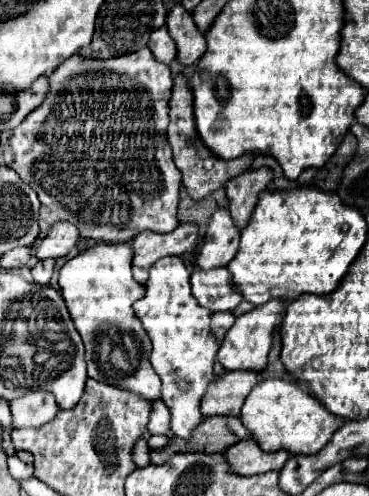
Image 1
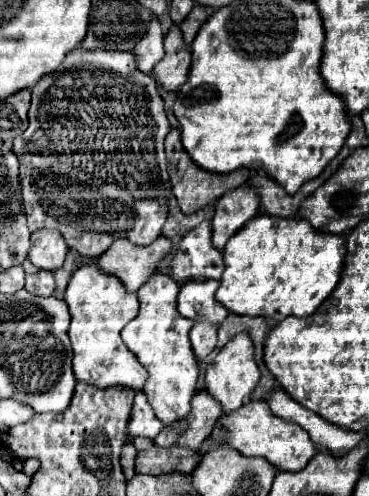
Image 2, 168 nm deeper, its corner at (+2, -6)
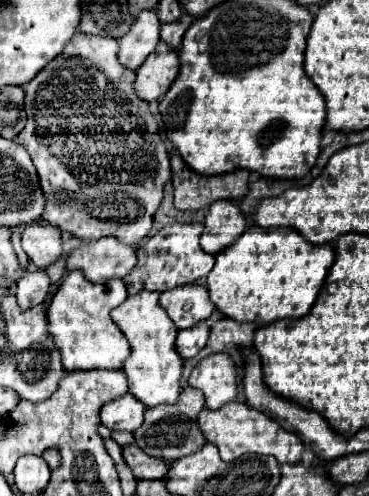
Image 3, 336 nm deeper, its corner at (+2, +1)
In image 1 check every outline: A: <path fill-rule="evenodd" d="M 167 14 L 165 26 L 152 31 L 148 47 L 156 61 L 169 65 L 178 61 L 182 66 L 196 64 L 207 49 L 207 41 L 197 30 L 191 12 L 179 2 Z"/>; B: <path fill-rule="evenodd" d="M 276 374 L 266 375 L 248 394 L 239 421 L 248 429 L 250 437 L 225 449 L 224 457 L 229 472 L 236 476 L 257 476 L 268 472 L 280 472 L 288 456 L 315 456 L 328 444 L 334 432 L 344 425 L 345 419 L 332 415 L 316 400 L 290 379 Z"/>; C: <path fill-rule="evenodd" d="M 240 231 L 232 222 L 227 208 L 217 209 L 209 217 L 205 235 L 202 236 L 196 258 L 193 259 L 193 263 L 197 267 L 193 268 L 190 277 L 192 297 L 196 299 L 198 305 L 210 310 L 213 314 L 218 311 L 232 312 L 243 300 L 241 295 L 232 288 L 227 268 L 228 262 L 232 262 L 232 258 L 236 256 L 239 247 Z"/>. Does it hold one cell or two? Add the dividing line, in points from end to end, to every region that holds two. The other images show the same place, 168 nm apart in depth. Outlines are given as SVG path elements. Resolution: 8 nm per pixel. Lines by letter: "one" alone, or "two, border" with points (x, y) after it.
A: two, border (165, 25), (169, 36), (175, 44), (176, 60)
B: two, border (250, 436), (265, 452), (282, 449), (289, 455)
C: two, border (197, 266), (203, 269), (220, 266), (226, 267)

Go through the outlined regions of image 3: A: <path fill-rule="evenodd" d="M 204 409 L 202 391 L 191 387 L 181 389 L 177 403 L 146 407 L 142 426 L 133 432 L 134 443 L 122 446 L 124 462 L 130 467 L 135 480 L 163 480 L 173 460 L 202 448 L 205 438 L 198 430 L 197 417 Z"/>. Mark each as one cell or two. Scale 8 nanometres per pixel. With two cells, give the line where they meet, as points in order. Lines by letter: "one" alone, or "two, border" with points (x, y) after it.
A: two, border (134, 443), (147, 455), (159, 457), (169, 463)

